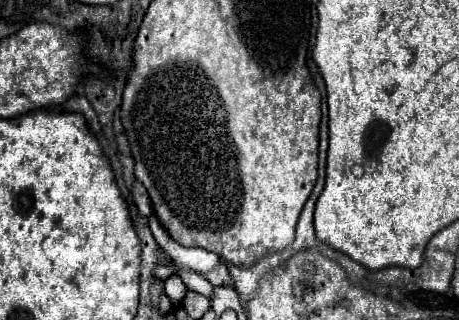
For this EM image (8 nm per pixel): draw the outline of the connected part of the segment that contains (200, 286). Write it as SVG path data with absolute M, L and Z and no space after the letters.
M170 265L170 267L166 269L166 277L168 277L170 273L178 273L188 289L192 289L192 291L196 291L196 293L202 293L202 295L206 295L208 299L212 299L214 287L212 287L212 283L210 283L208 279L204 279L202 275L192 273L192 271L178 271L174 265Z

